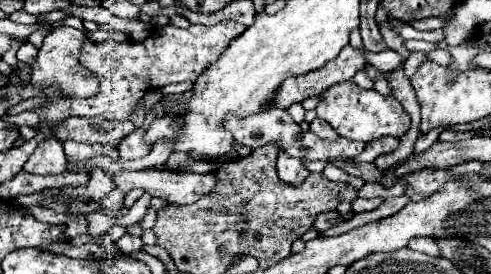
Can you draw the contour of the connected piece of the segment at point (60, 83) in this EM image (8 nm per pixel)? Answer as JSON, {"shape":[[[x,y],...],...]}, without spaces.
{"shape":[[[64,25],[54,27],[44,37],[44,43],[38,51],[36,63],[32,65],[32,85],[38,85],[38,87],[52,85],[70,97],[92,97],[92,95],[96,95],[96,89],[98,89],[96,77],[92,77],[92,73],[88,73],[88,69],[78,65],[80,45],[84,43],[84,39],[86,39],[86,35],[78,29],[64,27]]]}

